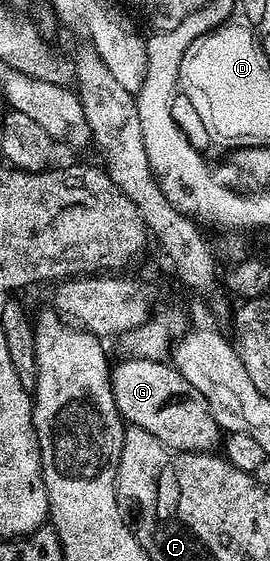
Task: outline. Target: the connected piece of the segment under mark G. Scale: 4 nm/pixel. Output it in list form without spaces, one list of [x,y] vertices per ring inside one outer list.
[[[135,356],[127,362],[120,363],[119,366],[117,363],[110,376],[110,387],[114,390],[114,399],[123,419],[131,426],[139,426],[152,432],[152,436],[159,438],[170,449],[188,454],[200,454],[213,451],[217,442],[219,445],[220,427],[210,411],[209,404],[206,403],[206,398],[196,388],[192,388],[192,384],[184,380],[181,370],[169,361]]]

